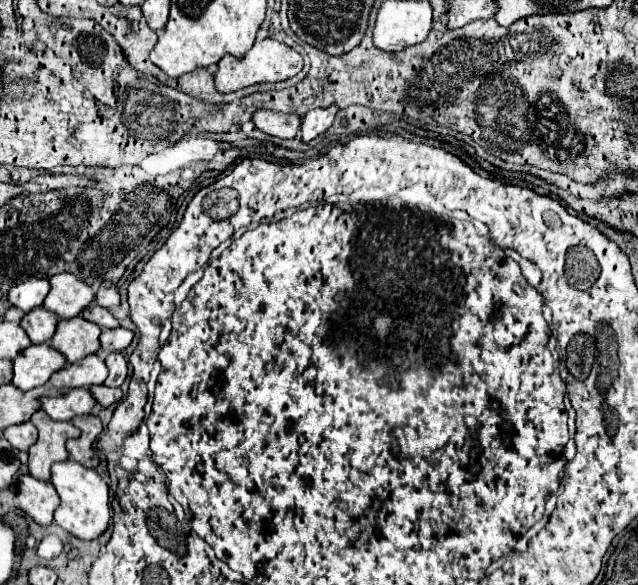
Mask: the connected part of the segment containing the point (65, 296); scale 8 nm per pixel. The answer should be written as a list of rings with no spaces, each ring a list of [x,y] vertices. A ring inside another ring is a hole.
[[[68,272],[54,274],[50,278],[50,284],[52,290],[44,300],[44,306],[62,320],[80,316],[80,312],[88,308],[96,298],[94,290],[86,282]]]

